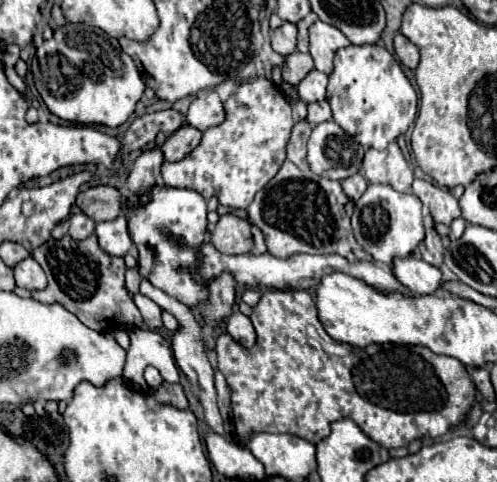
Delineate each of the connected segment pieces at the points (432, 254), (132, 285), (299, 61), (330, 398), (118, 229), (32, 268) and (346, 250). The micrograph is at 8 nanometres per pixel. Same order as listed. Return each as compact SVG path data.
M425 212L423 216L423 222L425 222L425 240L421 244L421 258L427 260L429 264L433 266L441 266L443 264L443 254L445 254L445 248L443 248L443 242L441 242L441 236L435 232L435 226L433 226L433 218Z
M129 268L125 278L127 278L127 290L129 290L131 294L137 294L137 292L139 292L139 280L141 280L139 270L137 270L137 268Z
M293 52L293 54L289 54L285 58L283 80L289 82L291 86L297 86L311 70L313 70L313 58L311 58L311 54Z
M267 290L253 308L251 322L257 330L253 348L237 344L231 336L217 338L219 370L231 386L233 422L237 438L245 440L249 432L293 434L317 444L331 432L331 422L351 418L373 442L385 448L409 446L413 440L437 440L461 426L479 404L479 392L467 368L451 356L439 356L425 346L373 344L367 348L348 348L333 340L317 318L317 306L305 290Z
M121 214L111 222L97 222L95 234L99 238L99 248L109 256L125 256L133 246L127 228L127 214Z
M31 256L25 258L23 262L19 262L13 270L15 270L17 286L21 286L21 288L27 288L33 292L33 290L41 290L47 286L47 276L45 276L43 268Z
M297 120L297 124L293 126L289 144L287 144L287 158L281 166L281 170L277 172L277 176L255 194L253 204L247 208L249 212L249 222L257 224L263 234L265 234L265 242L267 242L267 252L277 256L277 258L289 258L293 254L341 254L345 256L349 262L357 262L357 260L371 260L371 256L357 244L353 230L351 230L351 214L353 214L353 200L349 200L341 188L341 182L333 182L333 180L325 180L321 176L317 176L315 172L311 172L305 156L307 156L307 140L311 134L311 126L307 124L307 120Z

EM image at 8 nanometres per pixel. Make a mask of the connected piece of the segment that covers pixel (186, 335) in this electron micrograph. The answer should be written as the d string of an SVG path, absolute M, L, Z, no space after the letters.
M142 278L140 283L140 293L152 299L163 310L173 314L179 322L179 330L175 332L173 338L173 350L175 350L175 360L179 364L179 368L185 372L185 376L191 380L191 384L195 386L195 394L199 398L199 402L203 404L205 410L205 424L209 426L211 432L215 434L223 434L223 418L219 414L217 408L217 394L215 394L215 386L213 386L213 366L207 360L207 350L205 350L205 336L203 336L203 328L199 318L193 314L193 310L186 305L180 303L176 299L169 297L160 289L155 288L147 279Z

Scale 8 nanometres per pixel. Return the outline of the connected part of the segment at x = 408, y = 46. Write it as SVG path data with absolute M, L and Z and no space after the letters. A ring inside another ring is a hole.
M403 34L395 36L395 54L397 54L397 58L401 60L403 66L407 66L411 70L417 68L417 64L419 64L419 50Z

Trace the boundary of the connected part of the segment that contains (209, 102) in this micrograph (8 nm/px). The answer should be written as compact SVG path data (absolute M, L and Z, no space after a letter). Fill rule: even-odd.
M215 90L203 94L203 96L197 96L191 106L189 106L189 112L187 112L187 124L205 132L207 128L211 126L217 126L225 120L225 112L223 112L223 104L217 96Z

